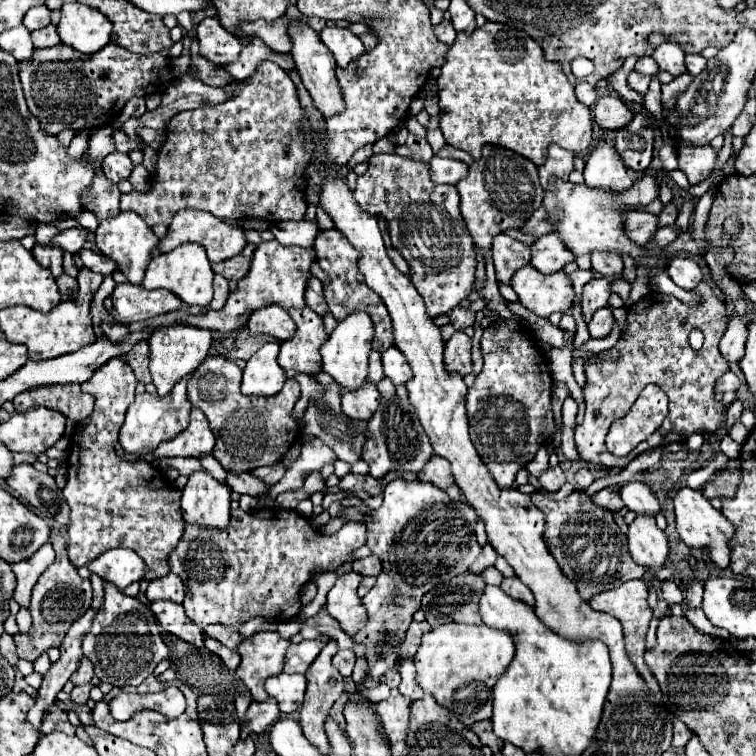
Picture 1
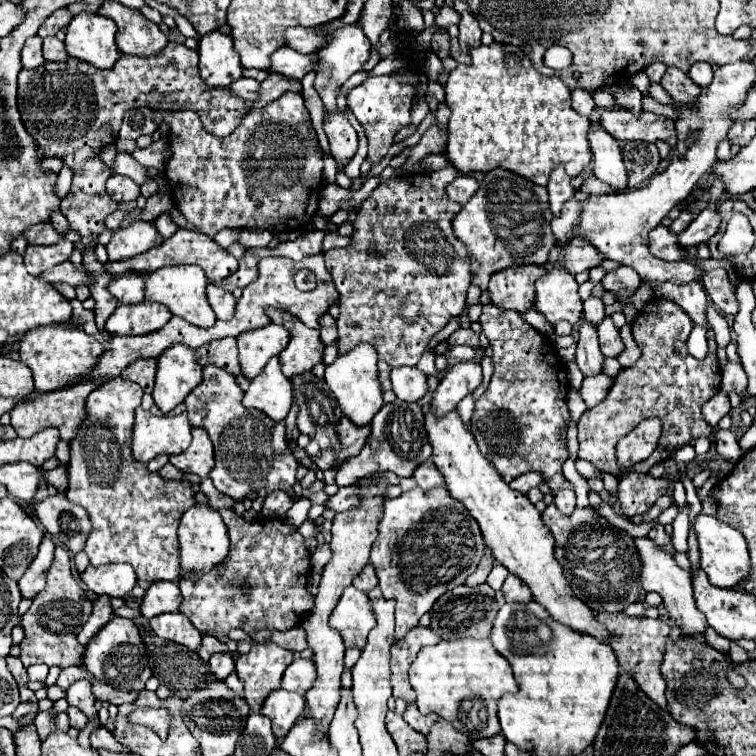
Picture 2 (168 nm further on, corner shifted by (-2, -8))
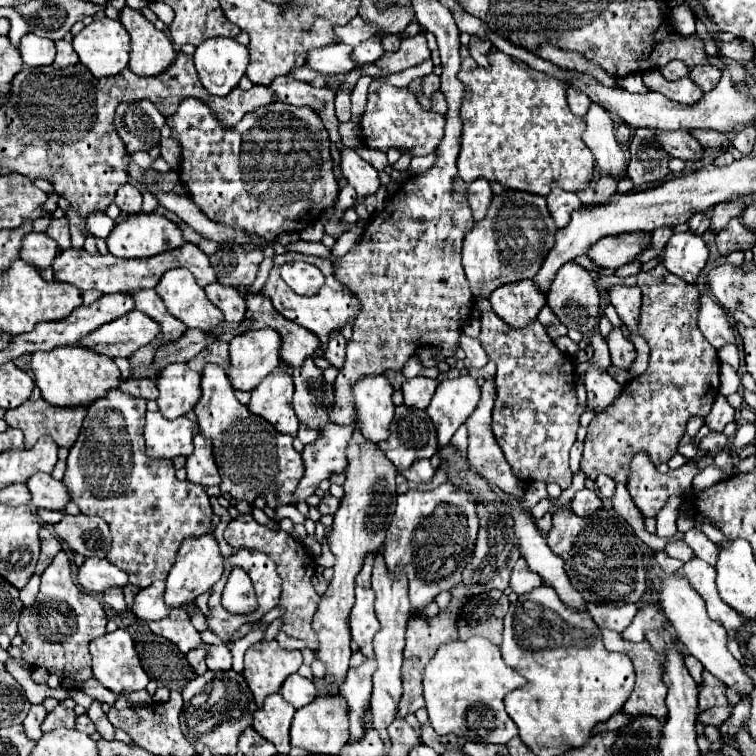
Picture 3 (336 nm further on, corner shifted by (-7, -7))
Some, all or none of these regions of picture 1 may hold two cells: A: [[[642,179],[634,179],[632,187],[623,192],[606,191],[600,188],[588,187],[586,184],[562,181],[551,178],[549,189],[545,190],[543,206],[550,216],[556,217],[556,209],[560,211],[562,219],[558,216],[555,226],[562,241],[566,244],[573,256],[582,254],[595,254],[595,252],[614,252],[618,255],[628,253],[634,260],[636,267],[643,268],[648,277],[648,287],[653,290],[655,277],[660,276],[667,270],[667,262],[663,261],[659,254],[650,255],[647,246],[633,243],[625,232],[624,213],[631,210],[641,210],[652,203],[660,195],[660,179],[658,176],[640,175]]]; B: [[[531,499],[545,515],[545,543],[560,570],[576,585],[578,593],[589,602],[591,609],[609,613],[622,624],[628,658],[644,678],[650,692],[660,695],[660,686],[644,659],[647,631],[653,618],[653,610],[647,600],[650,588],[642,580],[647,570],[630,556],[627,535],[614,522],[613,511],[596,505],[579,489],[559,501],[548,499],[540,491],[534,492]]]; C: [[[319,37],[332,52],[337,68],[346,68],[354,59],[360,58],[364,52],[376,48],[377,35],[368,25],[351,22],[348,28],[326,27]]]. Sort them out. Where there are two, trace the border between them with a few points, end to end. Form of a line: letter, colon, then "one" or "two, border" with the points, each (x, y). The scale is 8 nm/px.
A: one
B: two, border (641, 580), (639, 578), (627, 580), (615, 588), (599, 592), (589, 602)
C: two, border (348, 28), (359, 38), (367, 49)

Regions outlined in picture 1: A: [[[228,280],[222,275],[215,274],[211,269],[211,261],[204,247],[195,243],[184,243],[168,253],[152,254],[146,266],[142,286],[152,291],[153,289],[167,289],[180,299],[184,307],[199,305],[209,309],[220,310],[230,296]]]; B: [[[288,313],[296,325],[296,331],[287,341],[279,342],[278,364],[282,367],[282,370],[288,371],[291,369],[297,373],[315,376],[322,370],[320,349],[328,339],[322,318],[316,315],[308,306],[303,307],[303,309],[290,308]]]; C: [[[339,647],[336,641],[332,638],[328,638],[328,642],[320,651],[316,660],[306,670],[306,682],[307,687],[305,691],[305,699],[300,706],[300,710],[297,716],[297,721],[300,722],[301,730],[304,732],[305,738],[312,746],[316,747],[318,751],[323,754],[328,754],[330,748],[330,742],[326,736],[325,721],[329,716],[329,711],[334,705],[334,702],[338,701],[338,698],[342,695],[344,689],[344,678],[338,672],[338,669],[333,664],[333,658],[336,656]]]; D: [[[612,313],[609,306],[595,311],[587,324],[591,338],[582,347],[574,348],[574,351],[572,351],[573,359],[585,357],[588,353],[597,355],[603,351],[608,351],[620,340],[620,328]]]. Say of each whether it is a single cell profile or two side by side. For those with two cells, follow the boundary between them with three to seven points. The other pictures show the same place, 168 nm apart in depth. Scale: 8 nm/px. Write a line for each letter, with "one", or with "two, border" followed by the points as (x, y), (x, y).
A: two, border (214, 273), (212, 277), (212, 297), (207, 305), (208, 307)
B: one
C: one
D: two, border (615, 321), (606, 336), (603, 338), (591, 337)

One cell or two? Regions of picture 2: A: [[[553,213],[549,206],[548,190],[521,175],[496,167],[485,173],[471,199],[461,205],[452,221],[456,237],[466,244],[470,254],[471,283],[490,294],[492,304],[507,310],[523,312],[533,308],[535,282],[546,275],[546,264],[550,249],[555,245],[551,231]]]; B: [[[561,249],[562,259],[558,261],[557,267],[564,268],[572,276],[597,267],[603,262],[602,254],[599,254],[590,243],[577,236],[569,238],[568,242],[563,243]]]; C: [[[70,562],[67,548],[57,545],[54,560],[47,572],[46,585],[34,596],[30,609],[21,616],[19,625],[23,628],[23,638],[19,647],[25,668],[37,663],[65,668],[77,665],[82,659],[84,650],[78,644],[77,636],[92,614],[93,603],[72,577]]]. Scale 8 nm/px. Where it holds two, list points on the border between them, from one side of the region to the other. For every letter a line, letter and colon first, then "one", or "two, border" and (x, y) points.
A: two, border (542, 266), (529, 262), (498, 270), (489, 277), (487, 289)
B: one
C: one

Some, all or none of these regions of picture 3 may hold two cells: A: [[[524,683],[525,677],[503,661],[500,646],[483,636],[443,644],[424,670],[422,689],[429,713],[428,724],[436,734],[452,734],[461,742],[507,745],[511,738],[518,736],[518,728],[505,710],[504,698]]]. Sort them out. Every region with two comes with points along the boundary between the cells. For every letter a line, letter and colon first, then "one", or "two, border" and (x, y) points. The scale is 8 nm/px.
A: one

